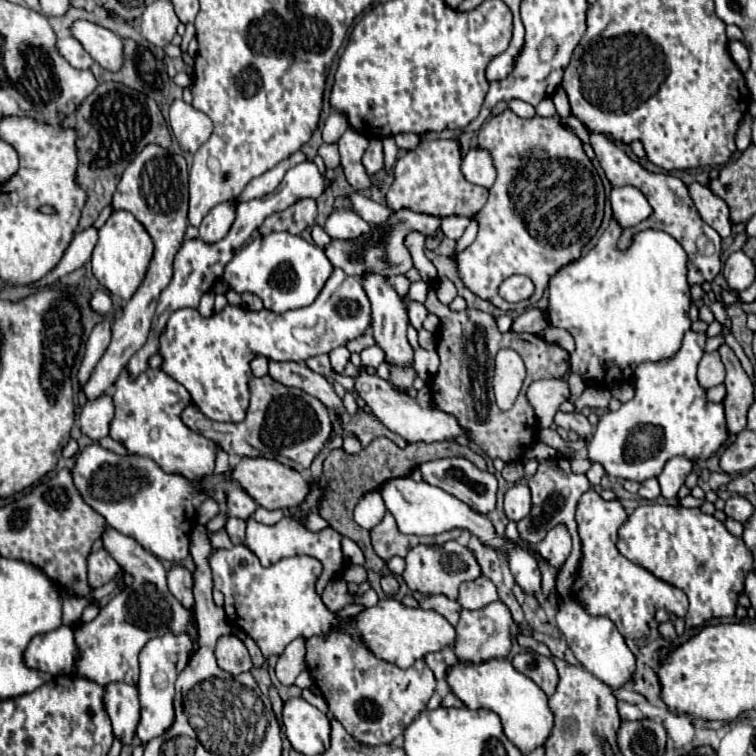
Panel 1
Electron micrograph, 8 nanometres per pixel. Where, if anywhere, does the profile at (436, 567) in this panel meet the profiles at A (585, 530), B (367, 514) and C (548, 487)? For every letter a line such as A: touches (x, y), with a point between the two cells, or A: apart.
A: apart
B: apart
C: apart

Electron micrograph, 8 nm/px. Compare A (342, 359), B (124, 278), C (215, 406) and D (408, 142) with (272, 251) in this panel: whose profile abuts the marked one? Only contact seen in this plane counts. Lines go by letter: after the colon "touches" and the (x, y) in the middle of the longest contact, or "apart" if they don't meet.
A: apart
B: apart
C: touches (306, 305)
D: apart

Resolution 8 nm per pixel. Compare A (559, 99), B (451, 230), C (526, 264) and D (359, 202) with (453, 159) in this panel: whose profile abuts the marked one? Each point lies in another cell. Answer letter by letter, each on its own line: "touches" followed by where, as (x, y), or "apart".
A: apart
B: touches (456, 215)
C: touches (484, 203)
D: touches (390, 207)

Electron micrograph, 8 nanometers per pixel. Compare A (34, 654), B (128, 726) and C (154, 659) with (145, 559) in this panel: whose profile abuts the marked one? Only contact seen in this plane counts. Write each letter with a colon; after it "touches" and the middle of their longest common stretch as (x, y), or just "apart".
A: touches (75, 649)
B: touches (120, 681)
C: touches (159, 636)

